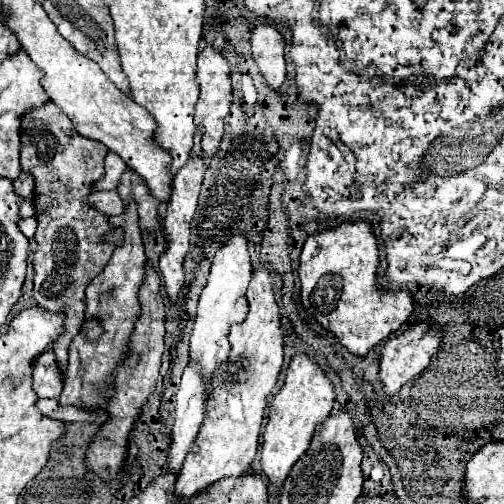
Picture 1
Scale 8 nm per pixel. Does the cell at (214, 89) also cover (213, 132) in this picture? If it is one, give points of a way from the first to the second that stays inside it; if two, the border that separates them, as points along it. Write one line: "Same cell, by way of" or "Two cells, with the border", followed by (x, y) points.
Same cell, by way of (212, 131)

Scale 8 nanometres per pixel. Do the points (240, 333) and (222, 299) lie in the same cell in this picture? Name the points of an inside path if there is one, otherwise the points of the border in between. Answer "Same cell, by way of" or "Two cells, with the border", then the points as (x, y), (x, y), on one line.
Two cells, with the border (227, 358), (231, 348), (228, 340), (230, 328), (234, 324), (242, 323), (246, 319), (249, 310), (249, 304), (247, 299), (248, 288)

